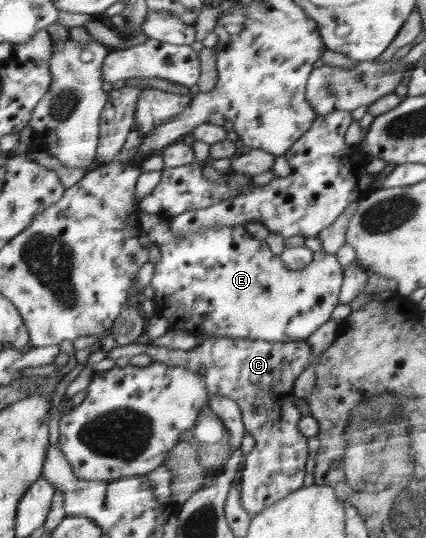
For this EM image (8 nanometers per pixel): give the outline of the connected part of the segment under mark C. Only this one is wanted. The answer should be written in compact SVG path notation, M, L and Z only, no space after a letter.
M208 337L201 345L191 350L172 349L166 347L150 346L148 344L130 343L130 344L107 344L107 358L117 360L123 356L133 358L138 354L151 356L153 361L159 364L182 367L189 369L192 373L198 374L204 380L209 390L209 395L220 395L237 401L241 410L241 416L244 418L245 429L250 436L254 436L254 447L250 454L243 458L242 473L238 480L240 490L241 508L251 517L265 511L276 502L280 502L294 491L302 488L304 482L304 464L308 456L308 446L306 446L306 436L298 428L303 415L294 406L292 390L294 382L298 376L313 363L313 348L303 340L294 340L292 342L272 342L268 340L250 340L242 338L228 337Z

